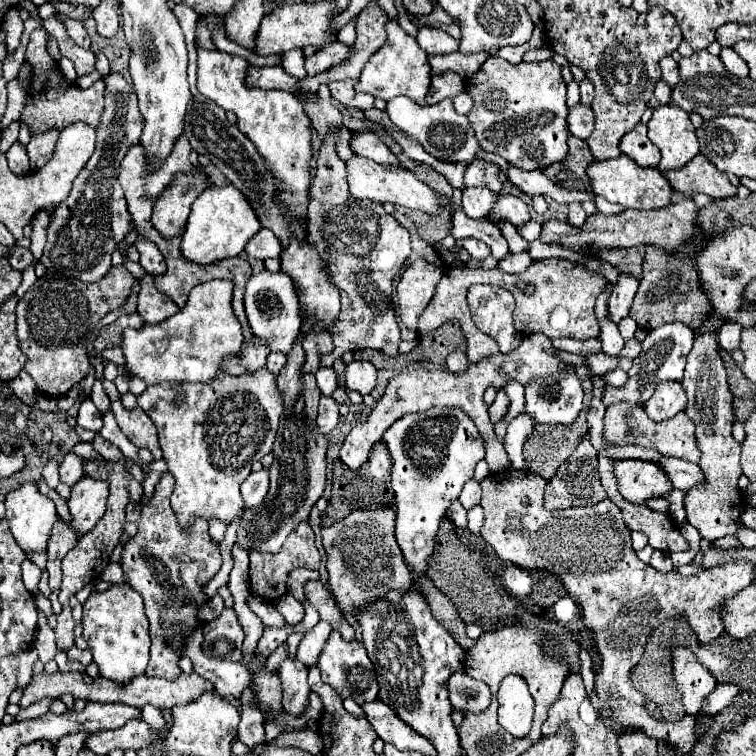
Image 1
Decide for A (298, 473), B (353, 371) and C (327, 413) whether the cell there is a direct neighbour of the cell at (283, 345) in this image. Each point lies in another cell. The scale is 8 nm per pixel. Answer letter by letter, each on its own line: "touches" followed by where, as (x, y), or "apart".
A: touches (292, 347)
B: apart
C: apart

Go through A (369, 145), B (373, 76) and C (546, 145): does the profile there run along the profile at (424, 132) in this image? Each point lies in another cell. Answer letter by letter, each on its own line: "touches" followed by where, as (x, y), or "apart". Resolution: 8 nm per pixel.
A: apart
B: touches (403, 95)
C: touches (473, 131)

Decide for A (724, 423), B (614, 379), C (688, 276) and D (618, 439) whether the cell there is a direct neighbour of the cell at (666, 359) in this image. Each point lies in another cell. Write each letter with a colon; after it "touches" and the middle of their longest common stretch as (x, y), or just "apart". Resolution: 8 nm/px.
A: touches (686, 357)
B: touches (622, 385)
C: touches (671, 322)
D: touches (625, 401)

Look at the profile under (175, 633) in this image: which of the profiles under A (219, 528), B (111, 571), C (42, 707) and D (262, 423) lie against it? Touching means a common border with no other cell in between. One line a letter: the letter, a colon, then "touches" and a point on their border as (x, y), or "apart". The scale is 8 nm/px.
A: touches (209, 535)
B: touches (122, 571)
C: apart
D: touches (174, 509)

